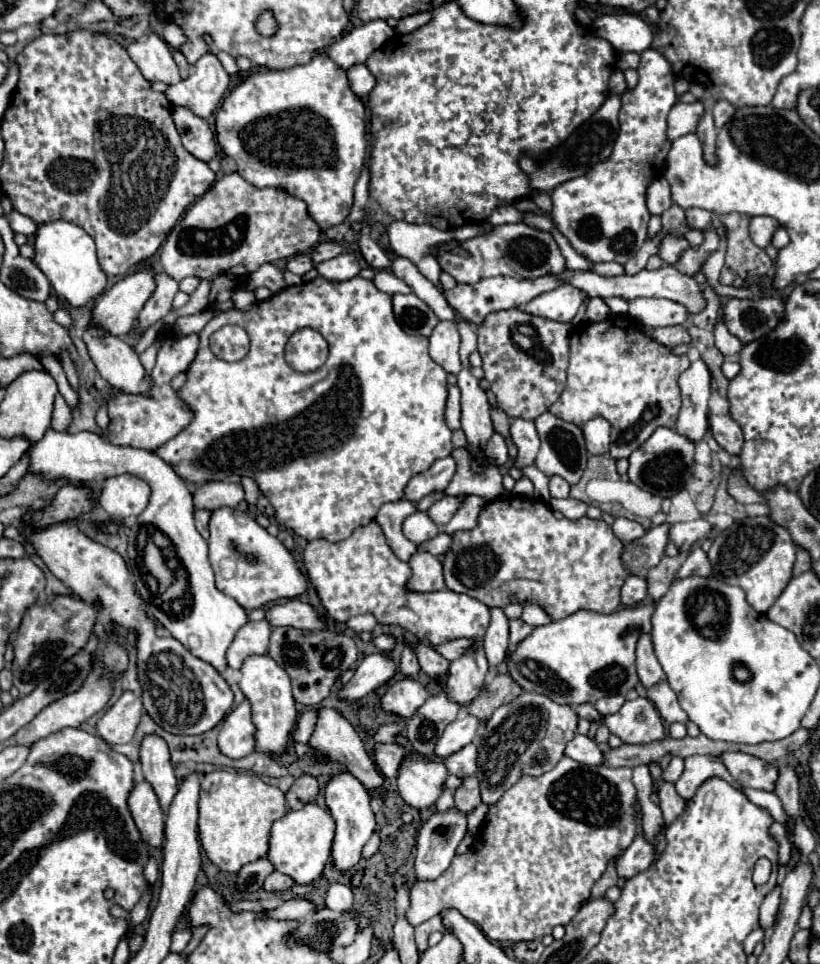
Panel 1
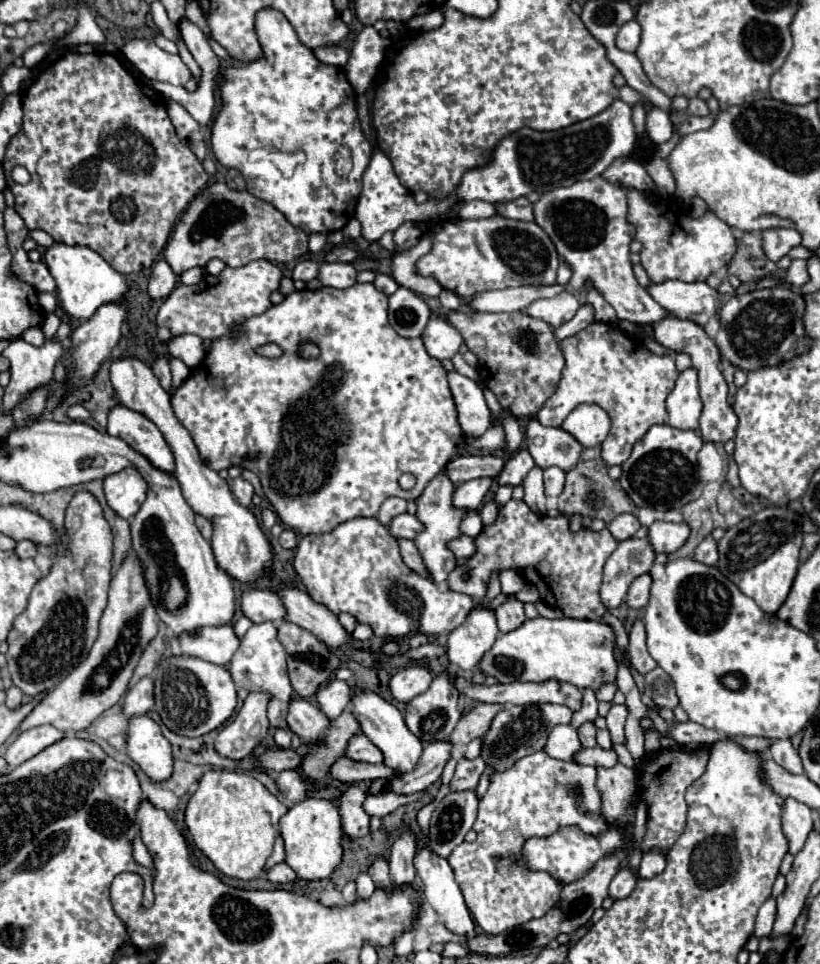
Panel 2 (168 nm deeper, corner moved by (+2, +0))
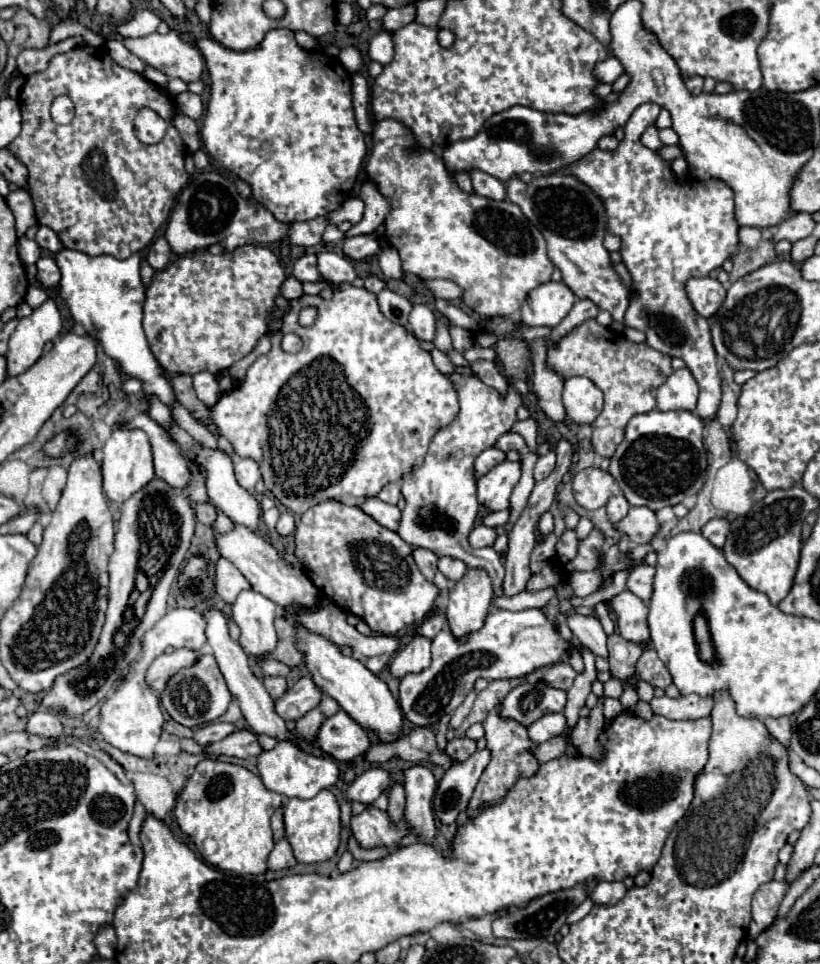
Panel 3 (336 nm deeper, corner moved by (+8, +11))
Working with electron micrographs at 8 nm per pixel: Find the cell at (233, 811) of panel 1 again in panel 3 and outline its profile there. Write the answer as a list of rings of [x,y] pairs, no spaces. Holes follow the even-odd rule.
[[[206,758],[188,778],[182,794],[178,796],[174,814],[182,832],[192,838],[200,852],[208,838],[216,842],[214,852],[206,854],[204,860],[234,874],[264,874],[268,870],[268,854],[274,846],[270,818],[280,806],[282,796],[268,790],[260,776],[242,766]]]

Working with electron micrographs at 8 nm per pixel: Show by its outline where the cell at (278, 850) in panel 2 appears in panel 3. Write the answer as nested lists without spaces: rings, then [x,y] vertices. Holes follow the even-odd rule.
[[[278,808],[272,816],[272,830],[274,830],[274,840],[278,842],[284,836],[284,810]]]

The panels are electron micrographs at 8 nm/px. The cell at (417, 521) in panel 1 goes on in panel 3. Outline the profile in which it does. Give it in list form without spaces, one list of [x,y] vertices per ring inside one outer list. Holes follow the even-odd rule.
[[[376,496],[366,498],[364,504],[360,504],[358,508],[362,508],[368,516],[372,516],[378,524],[386,526],[388,530],[398,530],[398,526],[400,526],[400,510],[398,510],[398,506],[386,504]]]

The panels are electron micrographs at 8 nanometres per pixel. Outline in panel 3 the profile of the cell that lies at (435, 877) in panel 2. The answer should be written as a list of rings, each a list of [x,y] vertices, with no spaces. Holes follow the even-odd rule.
[[[410,766],[404,770],[406,788],[406,812],[404,818],[412,834],[420,834],[424,842],[434,842],[434,814],[432,798],[436,792],[436,778],[426,766]]]

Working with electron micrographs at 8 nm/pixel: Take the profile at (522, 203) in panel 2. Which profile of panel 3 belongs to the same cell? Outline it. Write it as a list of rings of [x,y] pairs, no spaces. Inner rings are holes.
[[[470,170],[470,178],[472,178],[472,188],[476,194],[492,198],[492,200],[504,200],[506,198],[504,184],[498,178],[484,174],[480,170]]]

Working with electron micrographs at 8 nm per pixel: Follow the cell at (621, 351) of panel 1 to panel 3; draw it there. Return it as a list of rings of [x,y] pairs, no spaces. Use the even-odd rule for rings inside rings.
[[[588,320],[582,322],[576,330],[572,330],[566,338],[562,338],[550,352],[548,352],[548,364],[552,370],[556,370],[564,380],[570,376],[586,376],[590,378],[602,392],[604,392],[604,410],[598,414],[598,418],[592,422],[592,446],[596,450],[596,454],[600,454],[602,458],[612,458],[612,454],[616,452],[618,444],[624,438],[624,428],[628,424],[628,420],[634,414],[642,414],[642,412],[650,412],[656,406],[656,390],[666,382],[666,378],[672,374],[672,366],[670,366],[670,358],[664,356],[658,350],[652,350],[650,346],[646,346],[644,342],[636,344],[626,340],[622,334],[614,332],[612,328],[600,326],[596,320]]]

